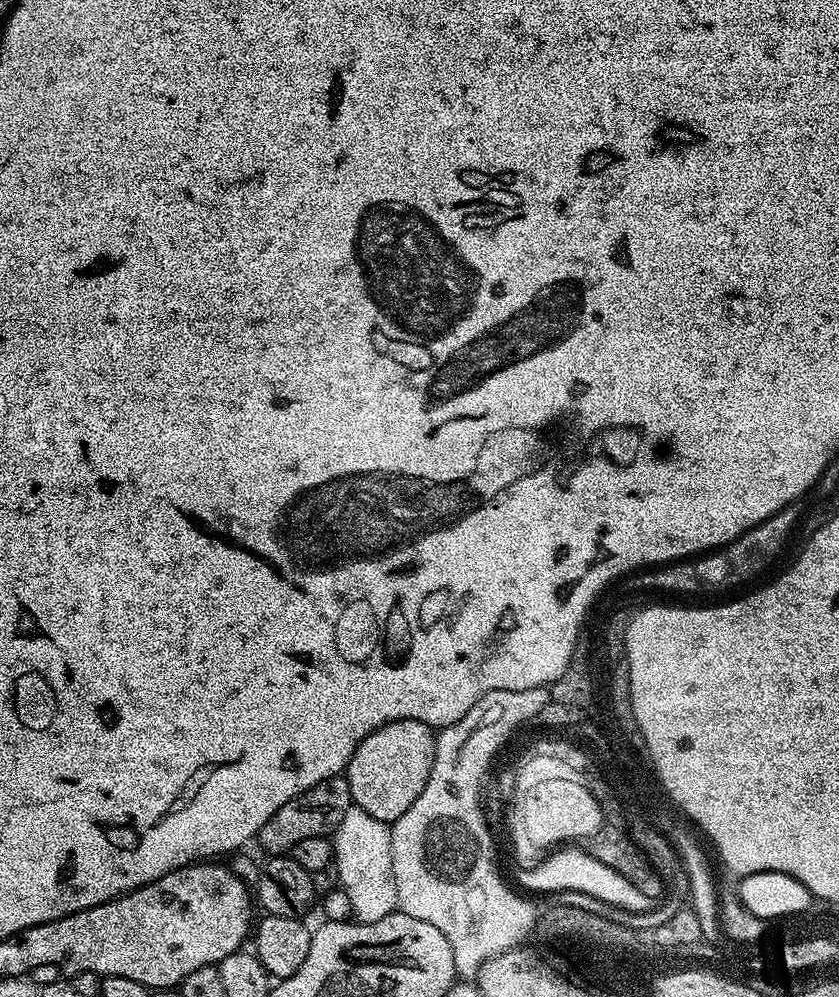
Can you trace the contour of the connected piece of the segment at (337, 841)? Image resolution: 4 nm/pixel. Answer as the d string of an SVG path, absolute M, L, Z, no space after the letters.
M353 806L346 810L334 833L334 863L340 875L339 887L352 903L352 916L361 924L373 924L397 911L392 873L392 829L385 821Z

